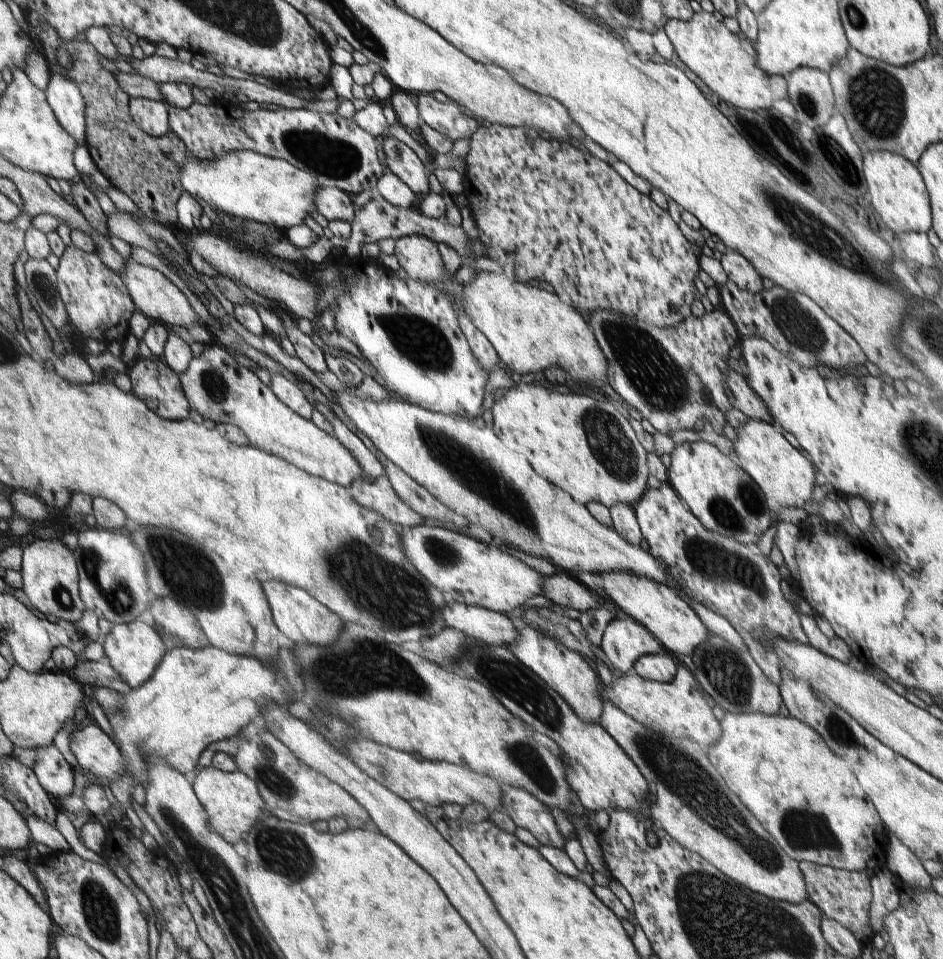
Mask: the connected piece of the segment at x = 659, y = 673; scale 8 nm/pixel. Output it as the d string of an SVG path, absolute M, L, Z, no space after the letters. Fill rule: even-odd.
M661 650L657 654L647 654L647 656L639 656L631 668L631 672L635 672L637 676L651 680L651 682L669 682L675 678L677 674L677 666L671 662L671 658L667 656L667 650Z

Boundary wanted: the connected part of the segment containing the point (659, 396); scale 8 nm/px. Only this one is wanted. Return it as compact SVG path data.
M611 310L591 312L587 314L585 322L593 330L599 350L607 358L607 384L619 394L625 408L637 410L641 418L645 418L657 432L667 436L679 428L695 432L703 430L705 426L711 426L713 432L721 434L721 426L725 424L725 412L733 408L723 390L725 374L729 372L729 368L725 366L725 358L729 358L729 348L737 346L739 342L737 328L725 312L711 310L705 312L701 318L695 318L691 314L671 328L659 328Z

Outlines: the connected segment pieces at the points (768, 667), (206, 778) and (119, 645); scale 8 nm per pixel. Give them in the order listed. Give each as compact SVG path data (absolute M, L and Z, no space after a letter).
M667 482L655 490L645 490L631 508L637 518L643 542L647 542L647 550L671 570L679 586L687 584L691 594L689 600L703 604L711 612L723 616L739 632L755 664L773 684L779 686L779 658L763 640L789 638L793 642L809 644L799 628L799 614L791 608L793 602L787 602L781 596L779 568L773 566L771 560L761 552L755 552L733 538L707 530Z
M211 764L195 770L191 774L191 786L193 792L197 794L203 810L207 812L207 828L215 834L219 834L223 840L227 840L231 846L237 840L243 840L245 834L255 826L257 820L261 820L261 810L265 806L259 788L255 784L255 780L247 778L247 774L235 770L235 772L221 772L217 768L213 768Z
M129 622L129 624L111 624L111 630L101 636L105 658L109 660L111 668L117 672L119 680L127 684L131 690L139 688L143 682L147 682L161 658L167 652L167 644L161 640L161 636L155 632L155 628L143 624L143 622Z

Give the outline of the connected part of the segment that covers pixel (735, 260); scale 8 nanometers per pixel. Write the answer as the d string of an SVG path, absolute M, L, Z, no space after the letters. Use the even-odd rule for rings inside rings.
M727 250L721 256L721 266L723 272L727 274L729 282L735 282L737 288L749 292L749 294L757 294L763 290L761 286L761 276L757 274L757 270L751 266L751 262L747 262L747 258L743 258L739 252L731 252Z

